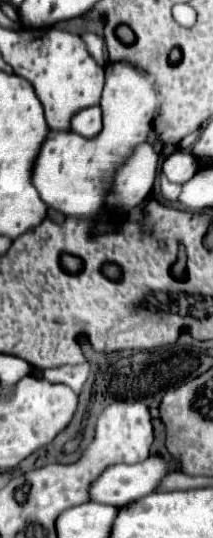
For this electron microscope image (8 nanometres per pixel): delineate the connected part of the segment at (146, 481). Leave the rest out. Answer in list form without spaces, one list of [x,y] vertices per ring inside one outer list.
[[[149,456],[137,464],[109,466],[97,482],[91,486],[91,500],[111,506],[125,506],[133,500],[149,496],[157,490],[163,478],[169,474],[167,460],[163,456]]]

